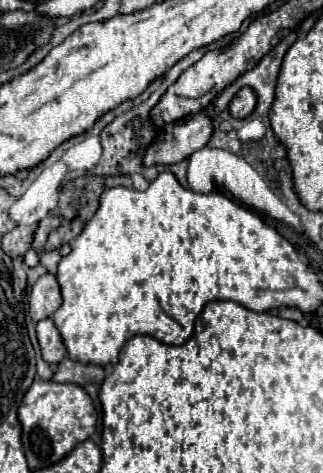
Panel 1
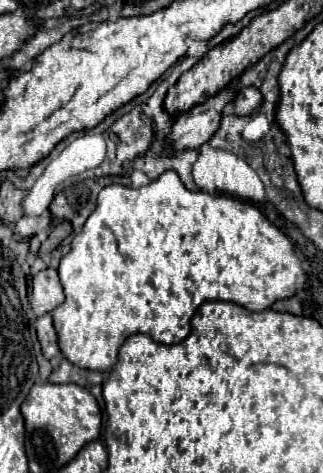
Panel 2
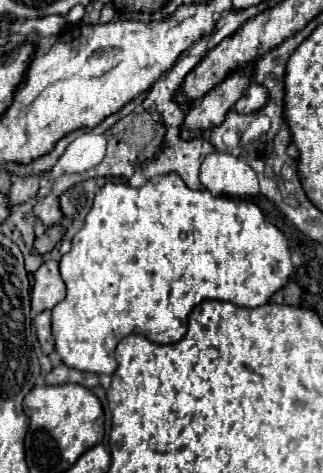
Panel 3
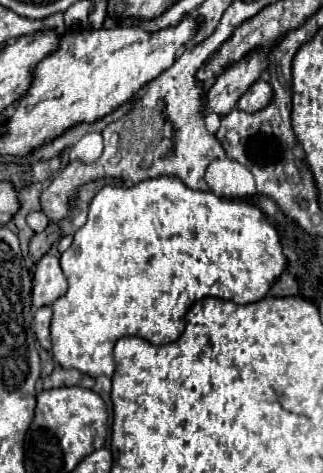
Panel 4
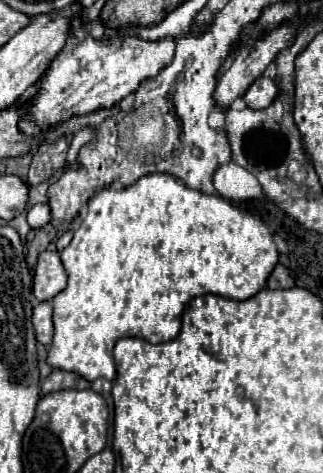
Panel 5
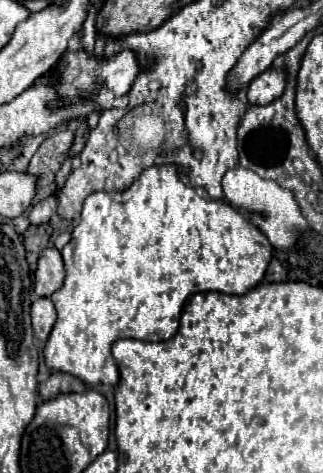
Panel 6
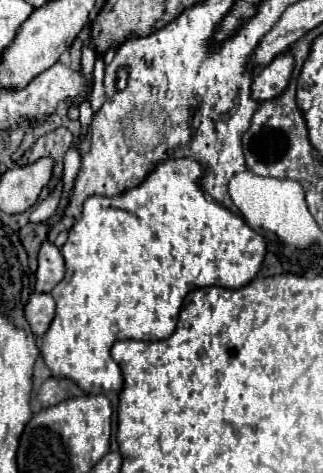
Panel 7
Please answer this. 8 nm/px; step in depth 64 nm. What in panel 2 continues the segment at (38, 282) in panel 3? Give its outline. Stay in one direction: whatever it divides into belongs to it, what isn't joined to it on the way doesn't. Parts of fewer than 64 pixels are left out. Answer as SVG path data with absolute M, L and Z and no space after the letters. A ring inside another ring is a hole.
M56 268L40 270L32 280L32 300L30 306L36 316L42 316L46 312L52 312L56 306L64 302L62 284L58 278Z

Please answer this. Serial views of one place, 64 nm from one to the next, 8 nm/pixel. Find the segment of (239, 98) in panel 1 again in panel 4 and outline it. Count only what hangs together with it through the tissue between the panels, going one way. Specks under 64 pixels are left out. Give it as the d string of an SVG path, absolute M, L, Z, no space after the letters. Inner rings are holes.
M256 80L248 92L238 100L238 106L244 110L244 112L258 112L262 108L266 108L272 100L272 86L266 82L266 80Z

